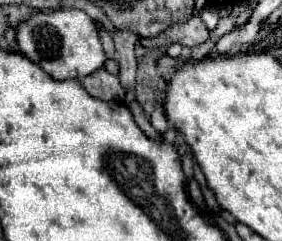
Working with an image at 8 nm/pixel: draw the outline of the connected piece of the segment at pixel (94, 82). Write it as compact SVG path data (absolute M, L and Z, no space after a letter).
M104 68L92 72L82 80L82 86L86 92L98 100L124 100L124 90L120 86L120 80L112 74L108 74Z

